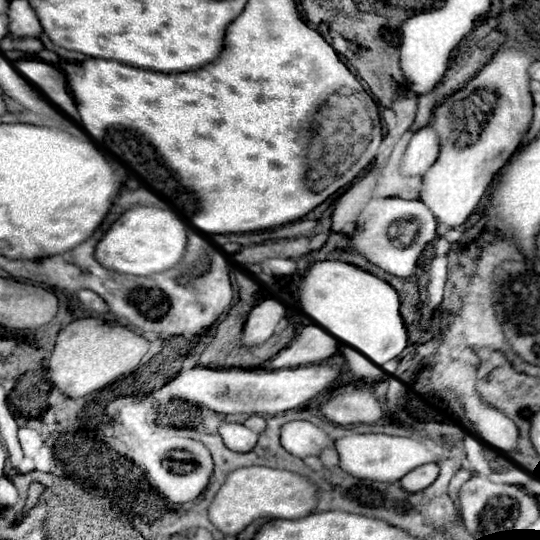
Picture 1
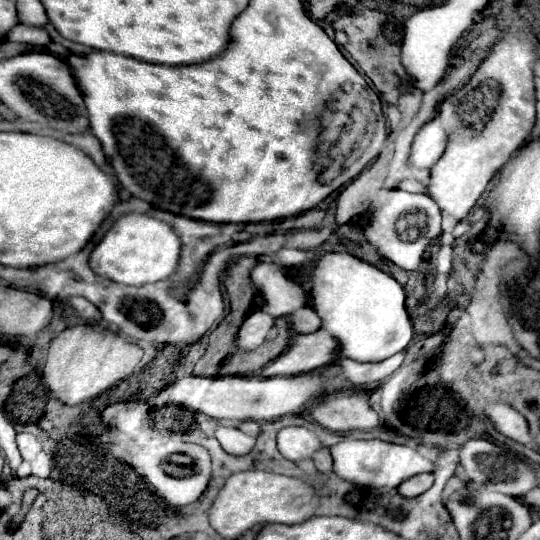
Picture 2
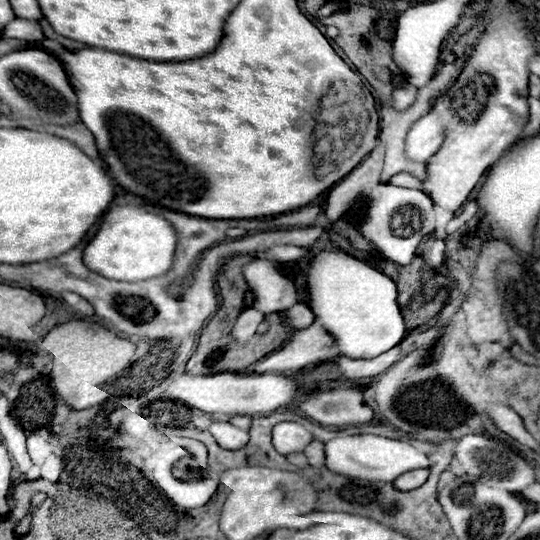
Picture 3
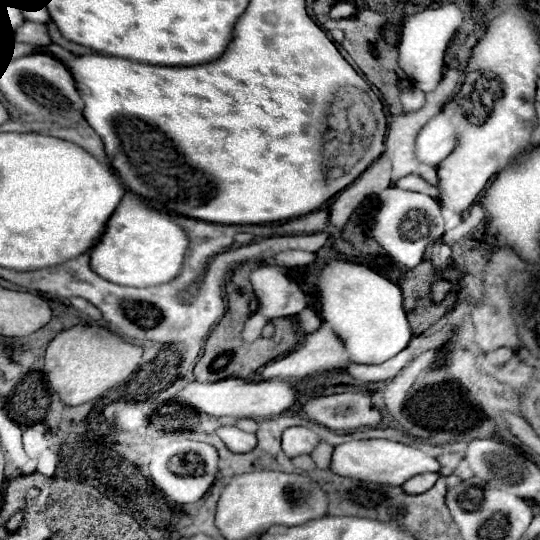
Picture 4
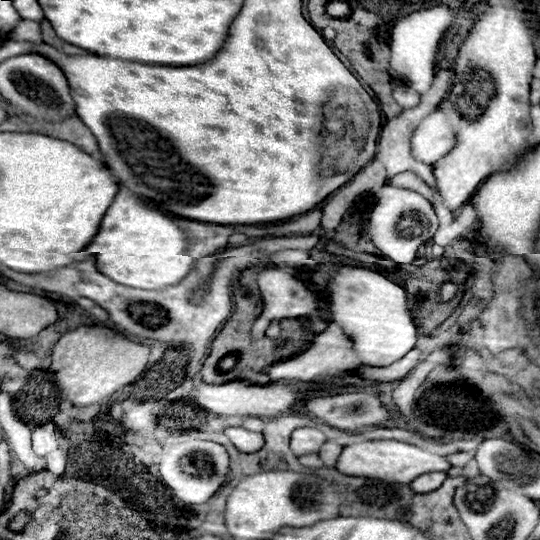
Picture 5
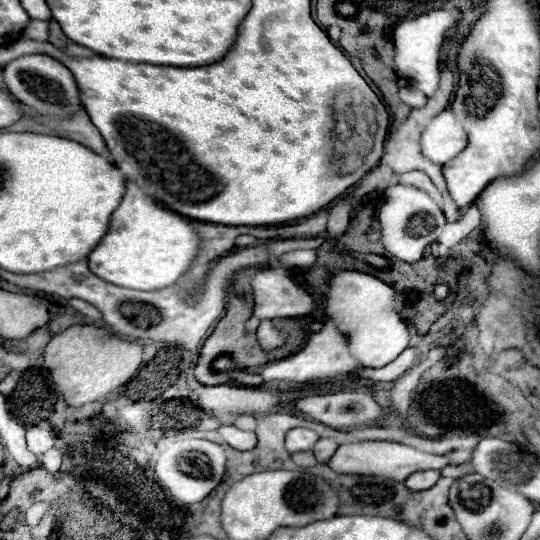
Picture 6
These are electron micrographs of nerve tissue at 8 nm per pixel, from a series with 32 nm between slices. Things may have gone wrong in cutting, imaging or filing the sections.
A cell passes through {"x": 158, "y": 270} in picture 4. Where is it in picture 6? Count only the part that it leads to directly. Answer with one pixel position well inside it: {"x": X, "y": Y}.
{"x": 147, "y": 248}

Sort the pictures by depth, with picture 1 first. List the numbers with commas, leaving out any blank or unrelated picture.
1, 2, 3, 4, 5, 6

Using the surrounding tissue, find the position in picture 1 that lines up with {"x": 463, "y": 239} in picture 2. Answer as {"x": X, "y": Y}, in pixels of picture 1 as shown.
{"x": 459, "y": 244}

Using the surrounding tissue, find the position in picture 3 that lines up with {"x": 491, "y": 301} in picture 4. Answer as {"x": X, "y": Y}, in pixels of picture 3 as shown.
{"x": 484, "y": 297}

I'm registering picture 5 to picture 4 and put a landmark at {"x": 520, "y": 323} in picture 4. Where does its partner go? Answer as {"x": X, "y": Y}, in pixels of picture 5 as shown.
{"x": 527, "y": 323}

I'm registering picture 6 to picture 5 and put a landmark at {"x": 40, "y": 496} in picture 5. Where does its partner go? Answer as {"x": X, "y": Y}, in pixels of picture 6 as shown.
{"x": 33, "y": 496}

